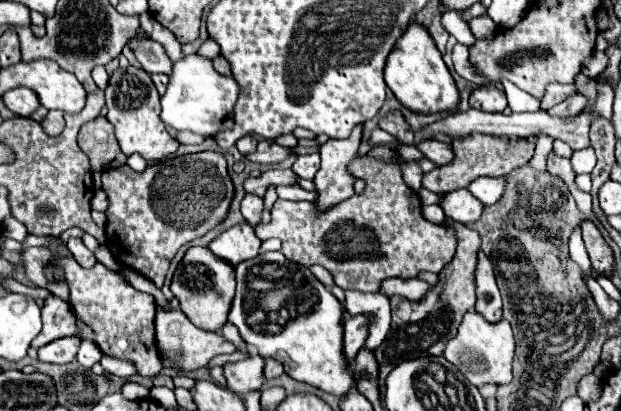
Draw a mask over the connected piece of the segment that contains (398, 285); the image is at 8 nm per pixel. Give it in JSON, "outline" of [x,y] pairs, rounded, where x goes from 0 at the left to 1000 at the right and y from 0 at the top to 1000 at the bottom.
{"outline":[[[663,674],[663,679],[625,679],[618,684],[612,713],[618,713],[622,723],[631,723],[631,718],[647,718],[660,732],[673,732],[680,727],[689,708],[696,708],[696,693],[686,689],[683,679],[673,679],[673,674]]]}

